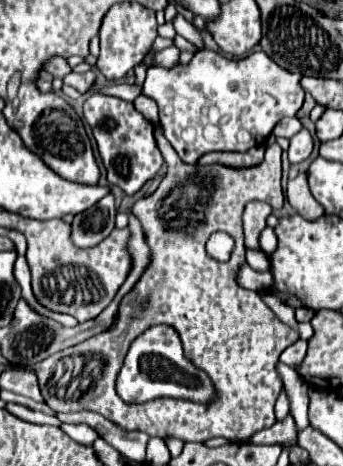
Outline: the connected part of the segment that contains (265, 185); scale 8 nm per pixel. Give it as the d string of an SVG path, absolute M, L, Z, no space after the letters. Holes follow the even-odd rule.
M160 123L154 125L154 137L156 137L158 149L162 151L164 161L168 165L168 173L152 195L140 197L132 205L132 215L138 217L138 221L142 223L144 239L146 239L150 253L152 253L148 267L144 269L140 281L120 301L116 321L110 329L106 329L106 331L90 337L88 341L74 345L66 351L60 351L60 353L48 357L46 361L34 365L34 373L38 375L42 397L46 399L46 403L54 411L64 411L64 413L84 411L84 409L94 411L94 413L104 415L108 421L112 421L114 425L118 425L124 431L144 431L150 437L162 439L176 437L185 442L205 442L212 437L228 437L232 441L246 439L252 433L256 433L268 425L274 425L274 421L276 421L274 419L274 403L282 391L282 381L280 381L280 375L276 373L276 361L278 361L280 353L298 339L298 331L280 323L276 319L276 315L264 305L264 301L260 299L260 295L256 291L250 291L250 289L244 289L238 285L238 269L246 261L244 259L244 253L246 253L244 231L242 231L242 213L244 213L246 203L254 201L254 199L264 199L274 211L282 209L282 203L284 203L282 187L280 187L280 175L282 175L280 155L282 155L282 149L278 143L268 145L264 161L260 165L244 167L244 169L242 167L226 167L226 165L188 165L188 163L182 163L176 149L168 143ZM216 231L224 231L236 241L236 247L234 247L228 263L218 263L206 255L204 245L206 245L208 237ZM160 323L172 325L180 333L184 357L192 365L196 365L198 369L200 367L206 369L204 373L208 373L208 377L214 385L214 391L216 391L216 397L212 403L204 405L204 403L194 403L188 399L152 399L146 403L124 403L118 397L116 377L118 377L118 371L122 369L122 361L128 353L130 343L140 333L144 333L148 327L154 327ZM82 353L102 353L106 357L106 363L104 363L102 355L86 355L86 359L94 361L94 369L90 371L90 365L86 363ZM64 357L70 357L70 361L66 361L66 365L72 367L74 375L84 373L82 375L82 389L78 395L66 395L66 391L60 393L60 387L56 387L56 385L52 387L52 383L54 383L52 377L56 373L56 367ZM96 373L102 373L102 377L98 377L98 381L94 381L94 385L90 385L90 389L88 389L88 379L92 379Z

